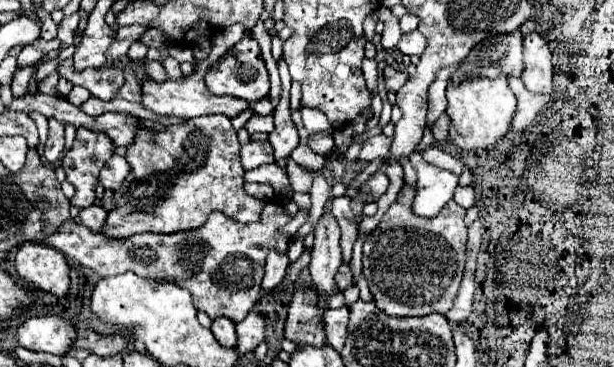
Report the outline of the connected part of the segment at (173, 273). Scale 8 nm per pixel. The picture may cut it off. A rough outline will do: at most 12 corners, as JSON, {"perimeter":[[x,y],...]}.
{"perimeter":[[271,201],[257,223],[213,211],[195,231],[109,239],[69,219],[45,245],[101,277],[133,271],[237,323],[267,253],[289,249]]}

